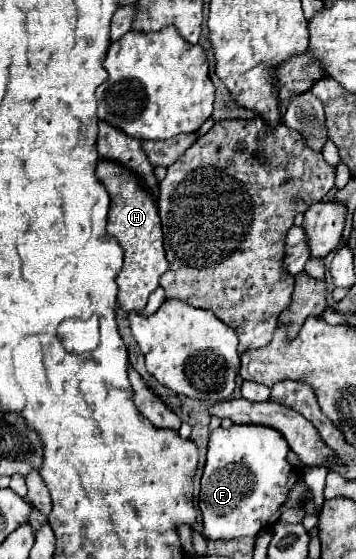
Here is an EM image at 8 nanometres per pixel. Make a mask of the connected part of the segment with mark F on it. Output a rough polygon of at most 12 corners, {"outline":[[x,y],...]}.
{"outline":[[279,430],[209,436],[207,540],[257,536],[309,492]]}

